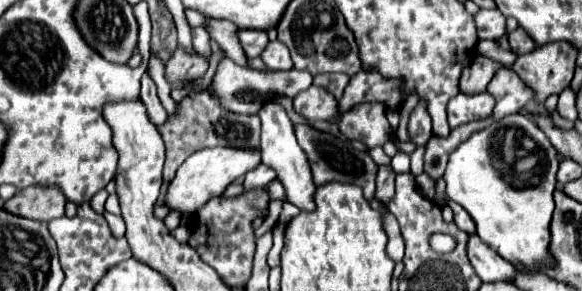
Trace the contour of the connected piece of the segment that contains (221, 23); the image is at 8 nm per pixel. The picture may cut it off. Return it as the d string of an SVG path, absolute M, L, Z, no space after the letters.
M205 16L205 28L207 28L207 34L209 38L219 46L219 50L223 52L225 58L231 58L235 64L247 68L249 66L249 60L241 48L241 42L239 42L239 28L229 22L229 20L215 20L215 18L209 18Z

